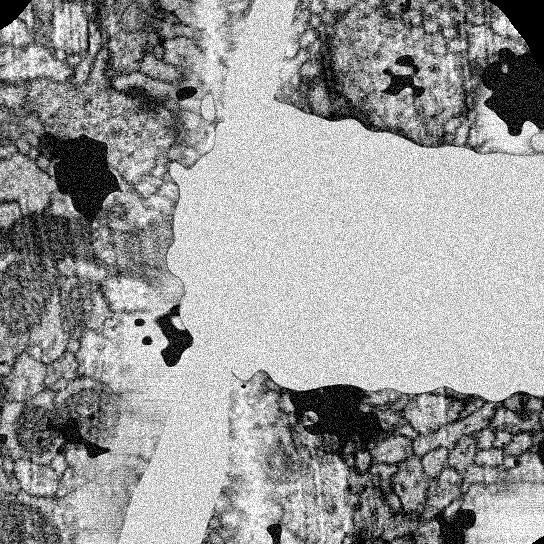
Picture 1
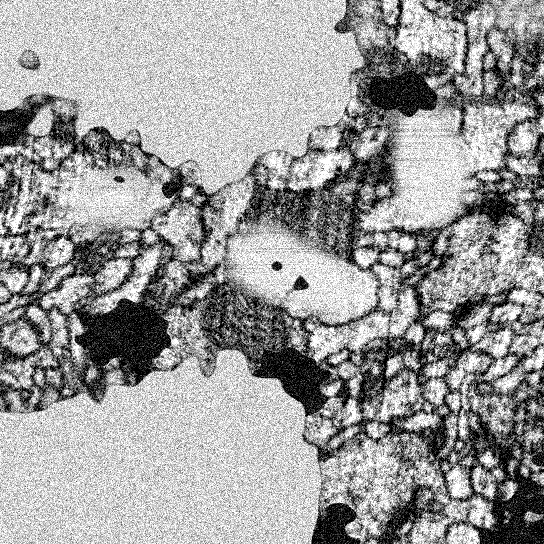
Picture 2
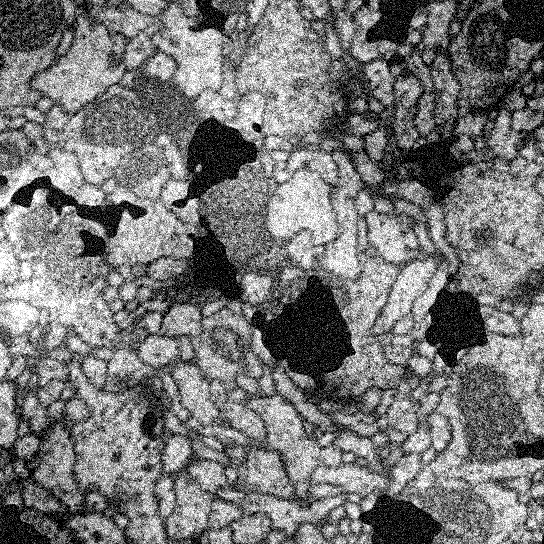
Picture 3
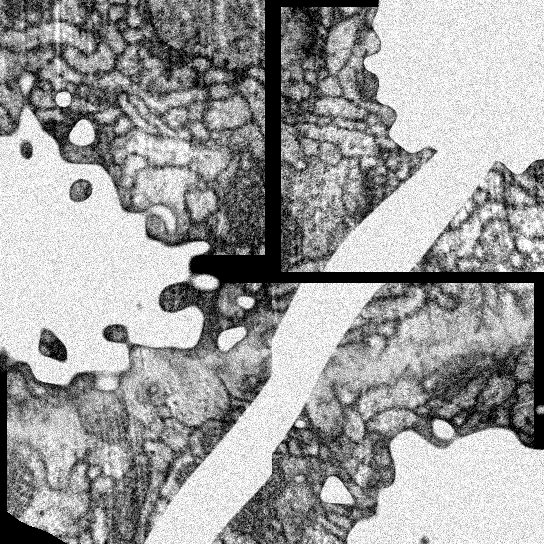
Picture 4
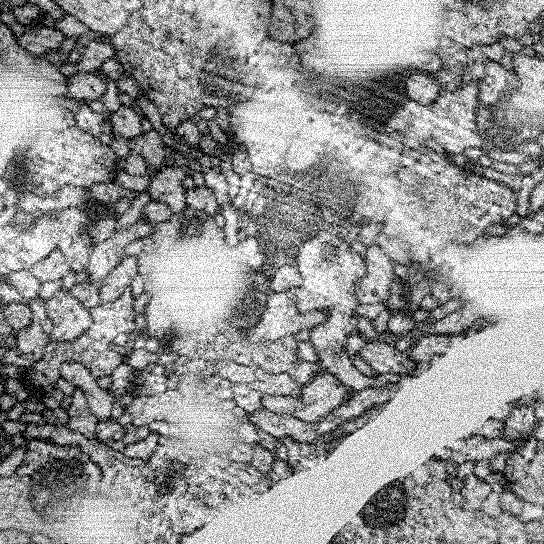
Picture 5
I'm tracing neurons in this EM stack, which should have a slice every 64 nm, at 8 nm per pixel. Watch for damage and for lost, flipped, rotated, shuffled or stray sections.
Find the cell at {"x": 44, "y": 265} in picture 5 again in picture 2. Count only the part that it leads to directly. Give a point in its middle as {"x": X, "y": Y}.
{"x": 59, "y": 252}

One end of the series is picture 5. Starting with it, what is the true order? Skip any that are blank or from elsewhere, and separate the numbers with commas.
5, 3, 1, 4, 2

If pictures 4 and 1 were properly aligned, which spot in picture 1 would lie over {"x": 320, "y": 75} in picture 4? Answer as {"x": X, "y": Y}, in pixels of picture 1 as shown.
{"x": 459, "y": 141}

